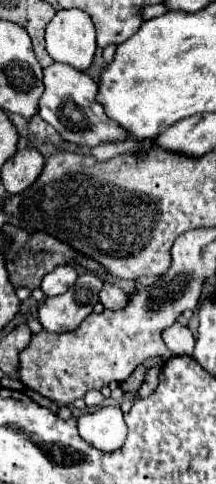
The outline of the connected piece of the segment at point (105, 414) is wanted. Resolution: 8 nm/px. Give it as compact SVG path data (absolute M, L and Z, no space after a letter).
M108 405L94 413L80 415L78 431L88 445L100 451L116 451L126 439L126 424L120 407L116 405Z

